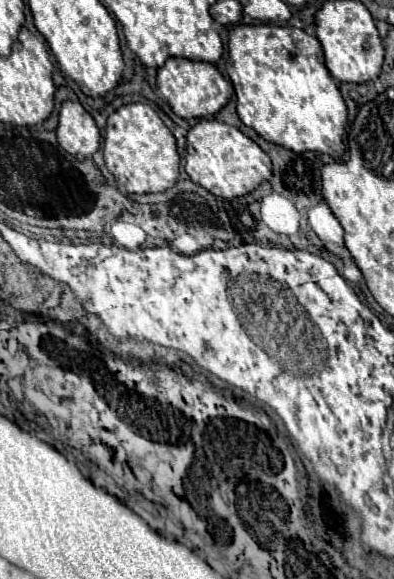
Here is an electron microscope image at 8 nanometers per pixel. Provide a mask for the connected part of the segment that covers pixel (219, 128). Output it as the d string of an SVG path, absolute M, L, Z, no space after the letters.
M201 119L187 133L185 145L185 171L191 181L199 183L217 197L231 199L251 193L259 183L271 177L269 155L237 127L215 119Z

